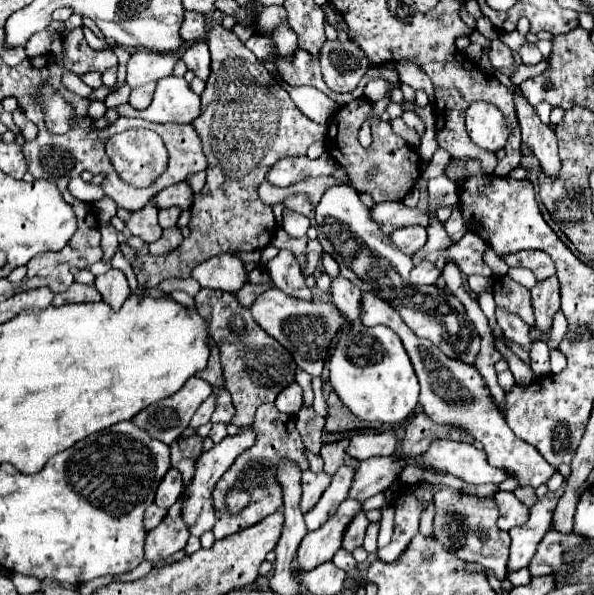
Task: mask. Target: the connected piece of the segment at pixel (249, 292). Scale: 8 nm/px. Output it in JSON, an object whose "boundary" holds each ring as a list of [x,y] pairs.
{"boundary":[[[268,281],[268,283],[262,283],[262,285],[246,285],[244,289],[240,289],[240,293],[236,293],[236,297],[238,297],[238,301],[240,301],[240,305],[244,305],[244,307],[250,307],[250,305],[254,305],[254,301],[256,301],[256,297],[260,295],[260,293],[264,293],[264,291],[268,291],[268,289],[272,289],[274,287],[274,283],[272,281]]]}

